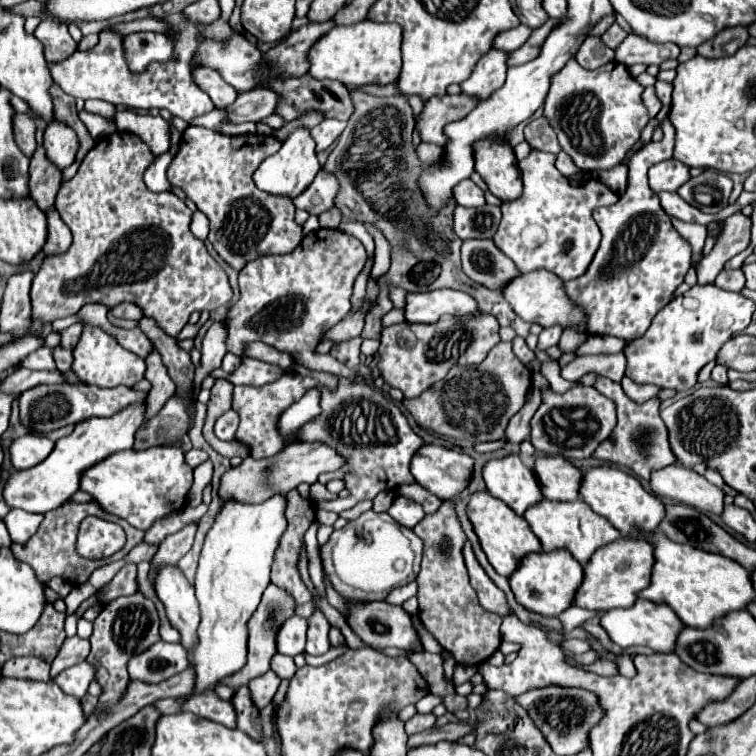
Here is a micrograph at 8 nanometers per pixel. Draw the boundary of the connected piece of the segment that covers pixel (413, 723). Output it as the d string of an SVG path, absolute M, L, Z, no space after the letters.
M416 713L410 721L406 721L404 729L406 729L408 735L414 735L414 733L420 733L420 731L426 731L426 729L434 727L434 721L436 721L436 717L432 713L428 713L428 715Z

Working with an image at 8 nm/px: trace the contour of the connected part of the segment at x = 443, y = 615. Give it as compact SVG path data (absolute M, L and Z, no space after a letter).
M444 501L438 513L426 515L414 527L414 533L424 541L422 571L416 577L420 621L440 641L444 649L454 653L456 663L478 665L486 661L502 641L500 637L502 615L482 609L482 605L478 603L478 595L470 587L466 565L462 559L462 545L466 541L466 535L456 515L454 501Z

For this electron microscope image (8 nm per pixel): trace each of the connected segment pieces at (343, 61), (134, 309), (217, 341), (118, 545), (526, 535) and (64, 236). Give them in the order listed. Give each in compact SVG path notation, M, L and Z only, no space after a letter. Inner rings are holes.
M362 21L348 27L334 27L326 37L320 37L310 53L308 75L314 79L336 79L346 87L358 87L364 83L394 83L400 75L400 43L402 27L398 23L372 23Z
M128 301L114 305L114 307L110 309L110 313L112 313L114 317L118 317L118 319L134 319L134 321L140 321L140 317L142 317L142 309L138 309L138 305L128 303Z
M216 321L212 323L212 327L208 329L204 341L202 341L202 367L196 369L196 393L194 397L198 395L200 391L200 383L204 377L208 377L208 373L216 367L220 367L222 363L222 357L226 355L226 325L222 325L222 321Z
M86 517L78 531L76 553L84 559L106 559L118 553L126 543L126 535L118 523L100 517Z
M478 491L478 493L470 495L468 517L474 525L474 531L480 539L480 545L482 545L490 565L504 577L510 577L510 573L514 573L514 569L518 567L522 557L544 551L540 541L532 533L528 521L524 517L518 517L514 511L510 511L508 505L502 505L502 501L498 501L496 497L492 497L486 491Z
M56 209L48 213L48 241L44 245L44 253L50 257L52 253L64 253L72 245L72 233L66 223L60 219Z

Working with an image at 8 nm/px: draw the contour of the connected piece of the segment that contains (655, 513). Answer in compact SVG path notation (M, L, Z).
M596 467L586 471L582 479L580 495L592 507L592 511L606 517L622 535L652 533L658 529L664 517L664 503L654 493L646 491L638 483L638 479L614 467Z

